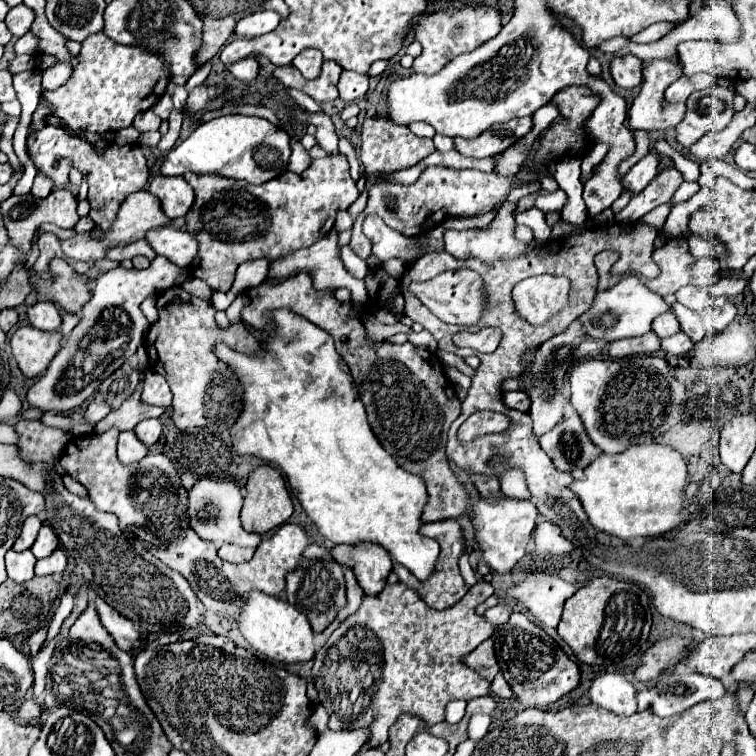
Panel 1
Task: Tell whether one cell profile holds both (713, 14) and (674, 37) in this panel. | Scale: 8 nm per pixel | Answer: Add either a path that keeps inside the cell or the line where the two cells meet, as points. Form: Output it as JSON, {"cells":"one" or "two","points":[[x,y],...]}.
{"cells":"one","points":[[696,33]]}

